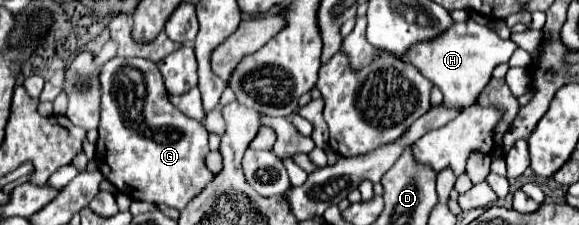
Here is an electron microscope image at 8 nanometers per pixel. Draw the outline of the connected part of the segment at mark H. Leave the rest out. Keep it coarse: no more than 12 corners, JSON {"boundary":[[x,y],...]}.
{"boundary":[[473,18],[415,46],[403,62],[471,106],[517,50]]}

